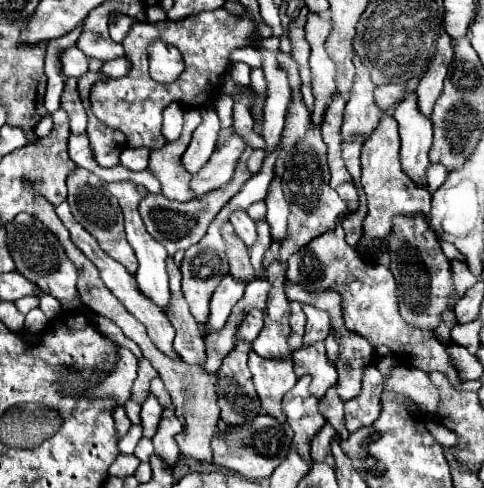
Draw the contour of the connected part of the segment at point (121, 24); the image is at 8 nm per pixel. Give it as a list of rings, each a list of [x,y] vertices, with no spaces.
[[[121,14],[121,16],[117,18],[117,22],[109,26],[111,40],[115,40],[115,42],[123,42],[123,38],[127,36],[127,32],[131,30],[131,26],[133,26],[135,22],[137,22],[137,20],[133,20],[131,16],[123,16],[123,14]]]

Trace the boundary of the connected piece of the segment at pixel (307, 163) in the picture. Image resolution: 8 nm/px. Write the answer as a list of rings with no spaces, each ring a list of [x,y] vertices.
[[[313,124],[307,130],[307,136],[295,144],[293,152],[287,156],[285,162],[285,174],[283,174],[283,192],[287,196],[291,214],[289,214],[289,230],[287,238],[281,242],[281,262],[285,264],[289,256],[293,256],[299,248],[303,248],[307,242],[311,242],[315,236],[323,234],[325,230],[335,226],[337,216],[341,216],[347,210],[347,204],[339,200],[339,194],[329,188],[329,168],[325,158],[325,142],[321,140],[319,128]]]

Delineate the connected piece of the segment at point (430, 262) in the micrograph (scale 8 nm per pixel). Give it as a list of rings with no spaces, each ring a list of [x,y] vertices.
[[[397,216],[387,240],[391,254],[391,272],[397,280],[399,314],[409,326],[435,332],[435,328],[439,328],[441,324],[443,312],[453,308],[461,298],[453,288],[451,266],[441,252],[435,232],[429,228],[423,216]]]

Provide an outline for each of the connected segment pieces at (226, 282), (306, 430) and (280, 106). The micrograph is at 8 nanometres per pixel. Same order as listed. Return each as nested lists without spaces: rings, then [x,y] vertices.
[[[225,276],[217,290],[213,292],[211,296],[211,312],[209,312],[209,318],[207,318],[207,324],[203,324],[203,328],[207,332],[217,332],[225,326],[229,314],[231,314],[231,308],[235,306],[235,302],[243,296],[243,290],[245,290],[245,284],[241,282],[235,282],[231,276]]]
[[[303,376],[303,378],[297,380],[297,384],[283,396],[283,412],[285,412],[285,416],[287,416],[287,424],[289,424],[289,426],[293,428],[293,432],[295,432],[295,436],[293,436],[293,448],[295,448],[309,464],[313,464],[311,458],[309,458],[309,440],[311,440],[311,436],[317,434],[319,428],[325,424],[325,418],[323,418],[321,412],[319,412],[319,398],[309,392],[309,384],[311,384],[311,378],[309,378],[309,376]]]
[[[271,36],[259,44],[263,52],[263,72],[267,80],[267,98],[265,98],[265,124],[263,124],[263,138],[267,142],[267,154],[273,152],[279,144],[287,106],[291,102],[291,86],[287,80],[287,72],[277,62],[279,38]]]

